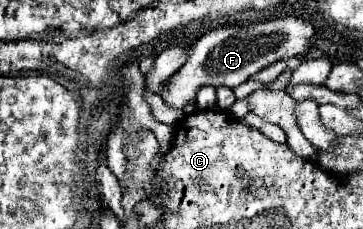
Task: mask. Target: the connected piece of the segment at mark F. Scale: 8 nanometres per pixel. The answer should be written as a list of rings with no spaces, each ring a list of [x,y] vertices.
[[[277,18],[259,24],[247,26],[227,26],[217,28],[199,38],[199,42],[191,48],[191,56],[185,66],[167,82],[163,92],[165,104],[183,110],[189,102],[195,102],[197,90],[203,86],[219,88],[221,84],[227,88],[237,88],[249,76],[259,72],[261,68],[291,56],[301,56],[309,50],[309,38],[313,36],[313,28],[309,22],[301,18]]]

